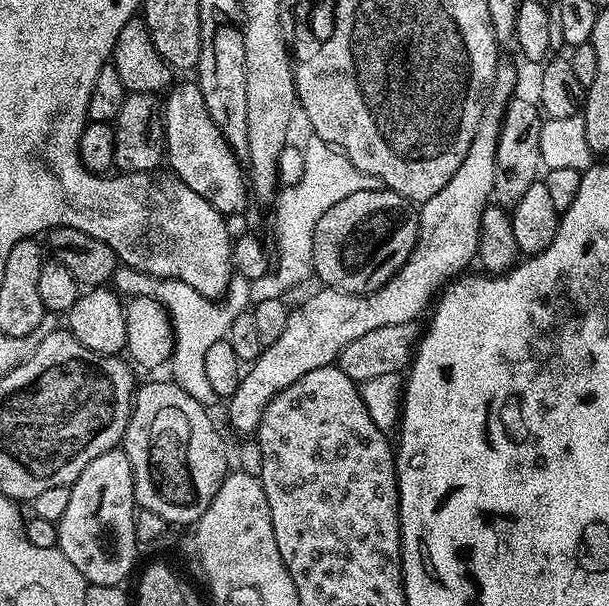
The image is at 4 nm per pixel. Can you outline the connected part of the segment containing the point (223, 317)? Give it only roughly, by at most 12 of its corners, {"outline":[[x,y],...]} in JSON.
{"outline":[[234,276],[220,299],[161,279],[153,295],[175,333],[170,378],[202,405],[219,398],[207,349],[250,308],[252,284]]}

